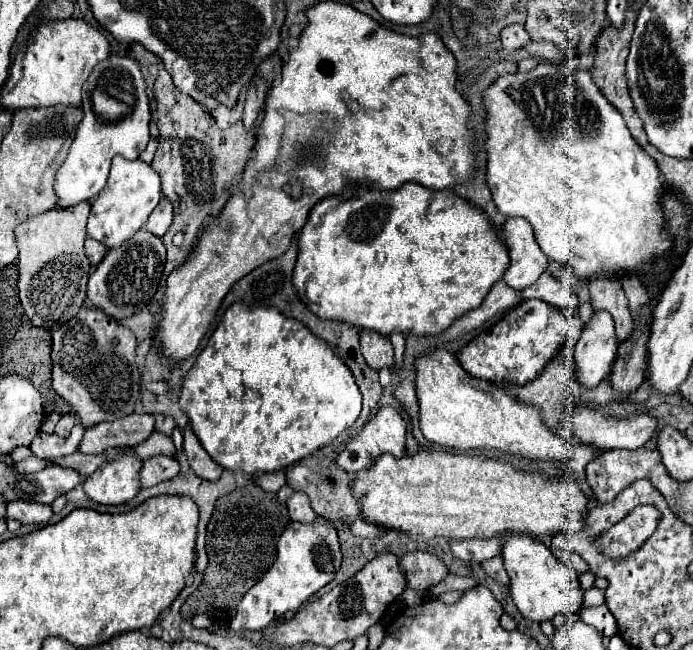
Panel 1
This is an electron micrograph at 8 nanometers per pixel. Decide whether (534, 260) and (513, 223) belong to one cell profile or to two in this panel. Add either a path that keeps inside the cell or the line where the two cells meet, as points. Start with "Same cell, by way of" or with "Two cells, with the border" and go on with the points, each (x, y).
Same cell, by way of (522, 255)

